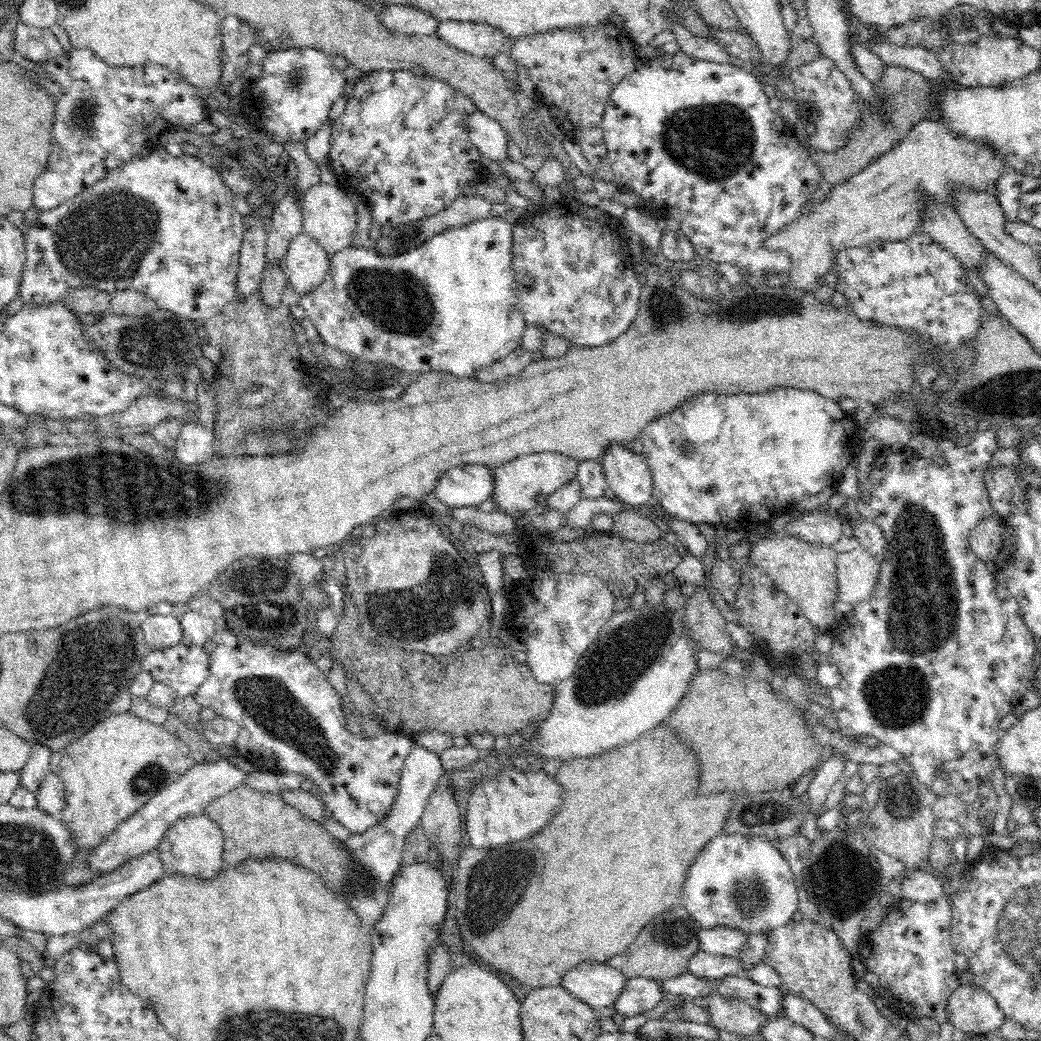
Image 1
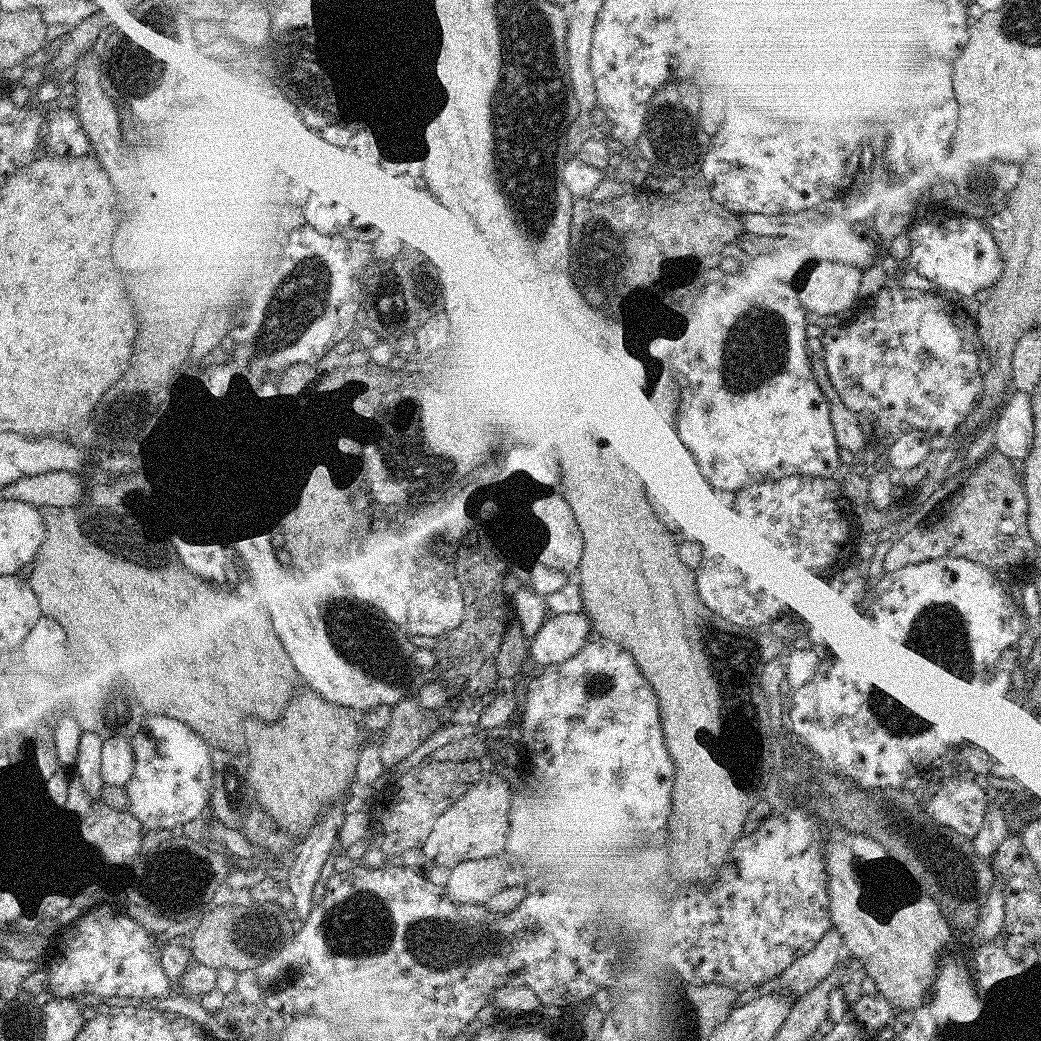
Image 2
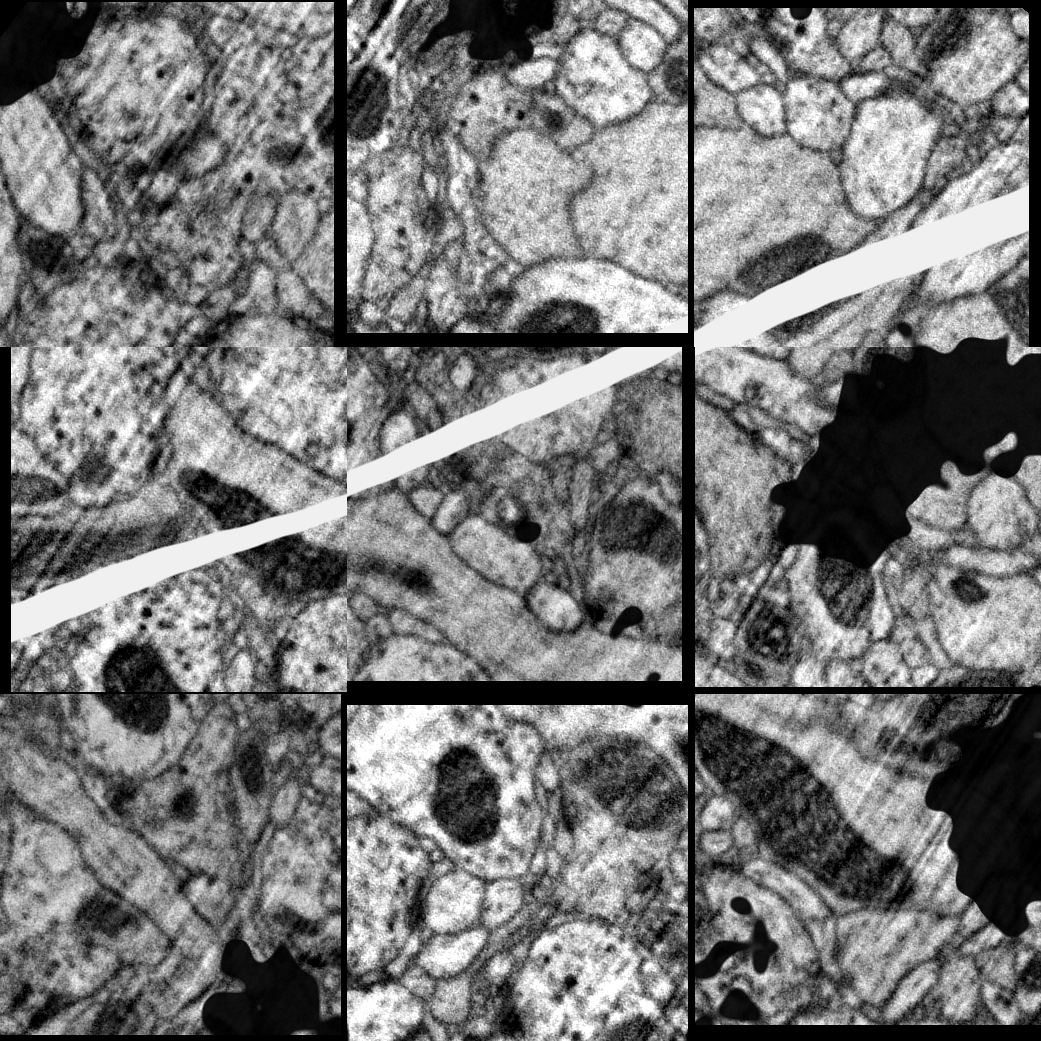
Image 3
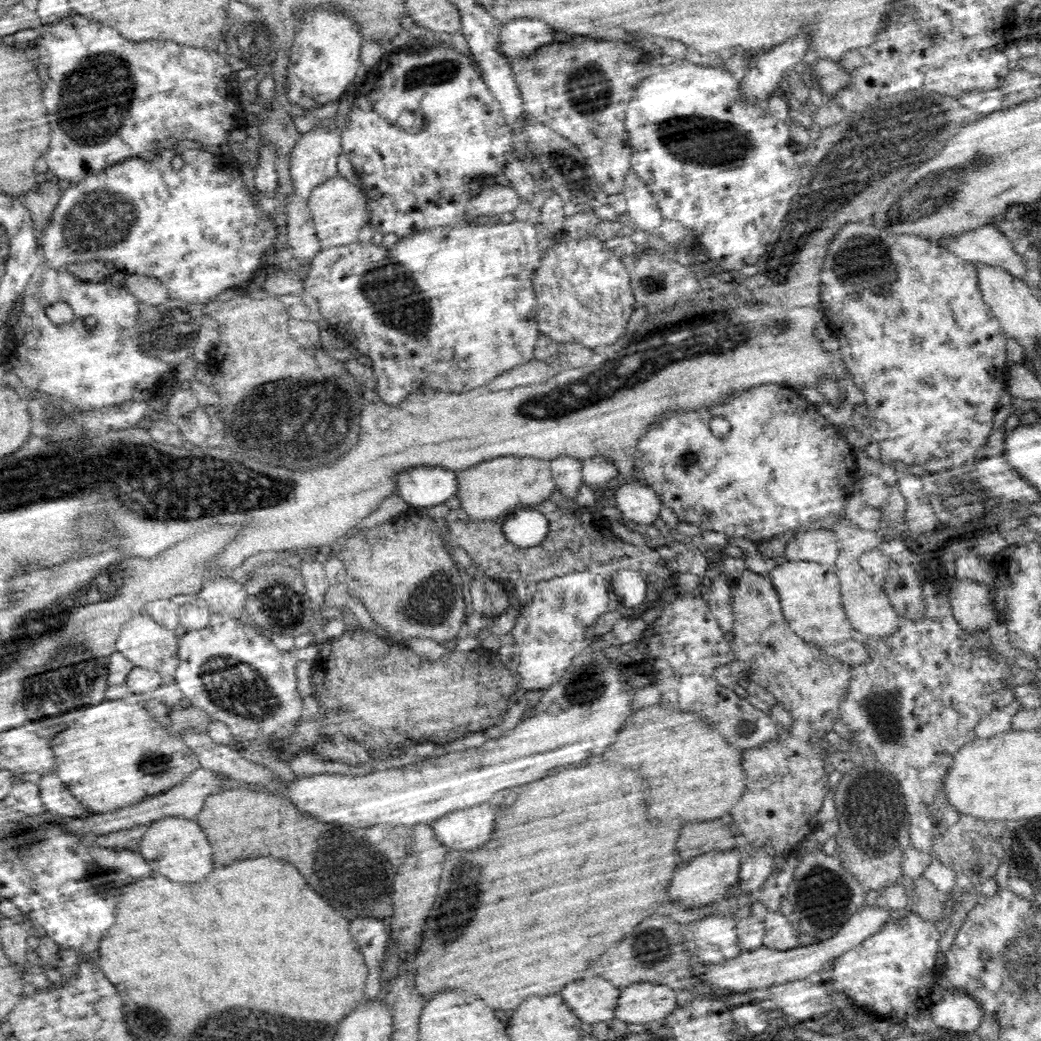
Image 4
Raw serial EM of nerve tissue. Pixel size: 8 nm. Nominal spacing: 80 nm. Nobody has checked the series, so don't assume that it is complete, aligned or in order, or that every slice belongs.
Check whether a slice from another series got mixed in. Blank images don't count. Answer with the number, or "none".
none

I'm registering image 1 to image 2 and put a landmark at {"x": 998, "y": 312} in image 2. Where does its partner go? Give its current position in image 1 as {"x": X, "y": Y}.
{"x": 360, "y": 47}

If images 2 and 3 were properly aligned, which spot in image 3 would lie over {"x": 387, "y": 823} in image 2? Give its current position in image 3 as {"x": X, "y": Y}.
{"x": 406, "y": 200}

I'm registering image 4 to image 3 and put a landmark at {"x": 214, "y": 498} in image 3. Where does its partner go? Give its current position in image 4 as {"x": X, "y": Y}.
{"x": 761, "y": 322}

